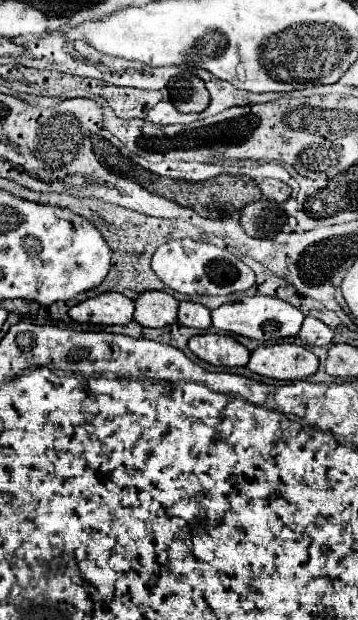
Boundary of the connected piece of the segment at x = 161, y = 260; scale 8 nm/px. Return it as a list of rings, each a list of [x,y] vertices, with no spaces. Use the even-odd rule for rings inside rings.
[[[171,240],[157,248],[153,254],[151,266],[155,274],[175,292],[181,294],[231,294],[247,290],[255,284],[253,270],[243,264],[237,256],[231,252],[207,244],[207,242],[195,242],[195,240]]]

